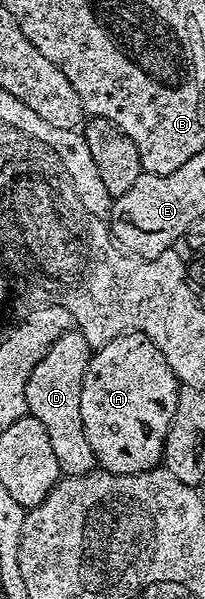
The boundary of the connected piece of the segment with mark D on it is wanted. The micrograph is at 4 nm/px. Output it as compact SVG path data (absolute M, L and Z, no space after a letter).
M67 339L57 346L32 384L32 417L50 431L54 451L58 455L58 467L62 467L69 482L88 480L101 472L98 459L94 459L94 447L90 447L82 415L86 383L93 364L94 354L88 350L84 340Z

